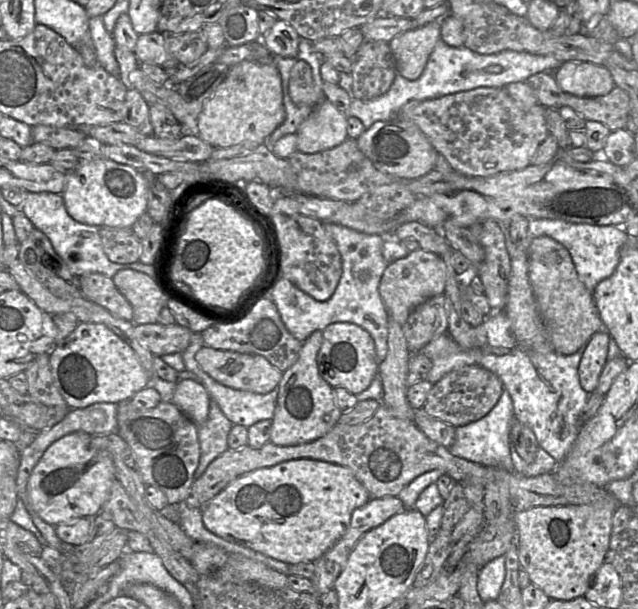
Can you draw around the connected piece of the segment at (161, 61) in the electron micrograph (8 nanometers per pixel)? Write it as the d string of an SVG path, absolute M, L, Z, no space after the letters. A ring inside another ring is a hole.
M159 32L140 34L133 52L140 63L152 63L164 70L175 70L180 63L167 50L165 35Z

